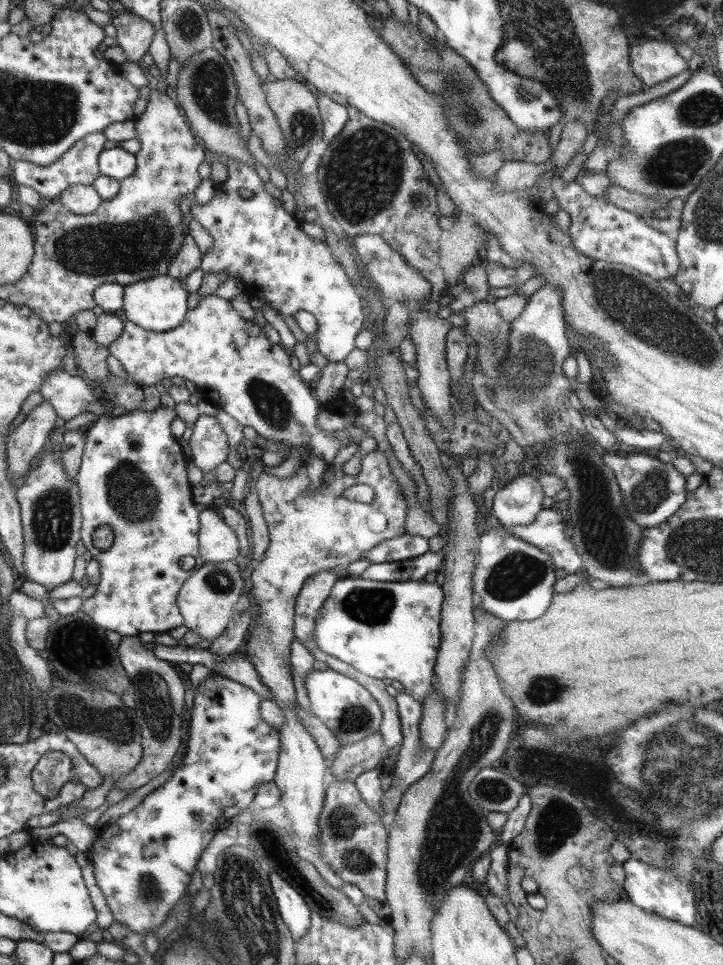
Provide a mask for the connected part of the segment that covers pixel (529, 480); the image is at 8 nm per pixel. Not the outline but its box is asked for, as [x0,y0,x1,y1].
[492,474,543,527]

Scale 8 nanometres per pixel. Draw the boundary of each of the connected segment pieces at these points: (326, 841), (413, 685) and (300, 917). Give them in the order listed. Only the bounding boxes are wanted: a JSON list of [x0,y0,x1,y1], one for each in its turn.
[[315,775,391,921],[313,575,442,702],[268,873,310,942]]

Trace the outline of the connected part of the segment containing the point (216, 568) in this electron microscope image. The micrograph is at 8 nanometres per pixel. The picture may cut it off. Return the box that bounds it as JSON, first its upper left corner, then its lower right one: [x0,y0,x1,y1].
[176,559,243,640]

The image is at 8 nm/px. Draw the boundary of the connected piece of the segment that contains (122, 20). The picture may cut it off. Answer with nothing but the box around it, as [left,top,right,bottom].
[110,13,154,64]

